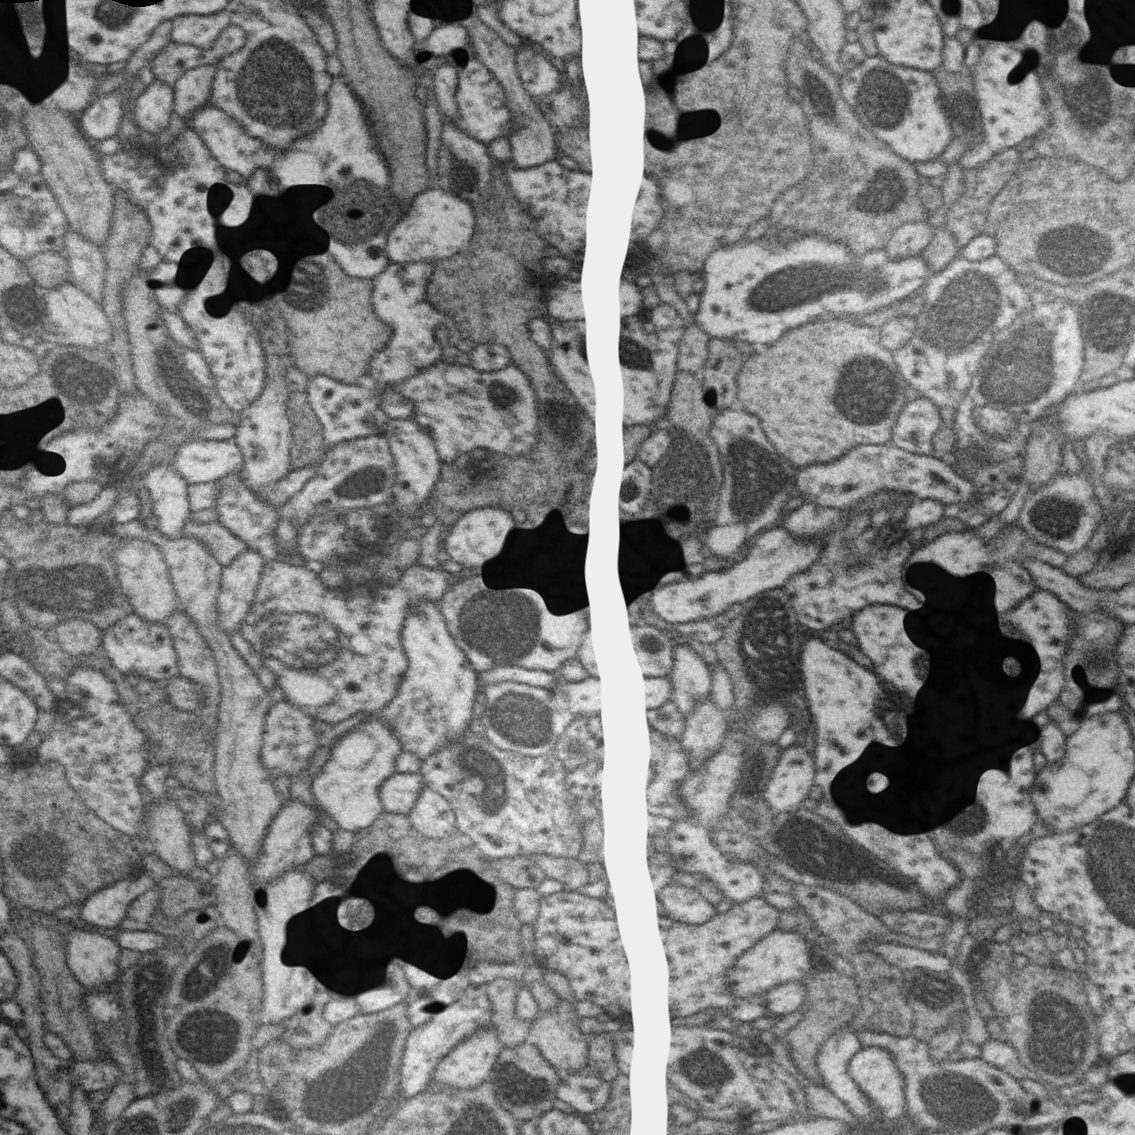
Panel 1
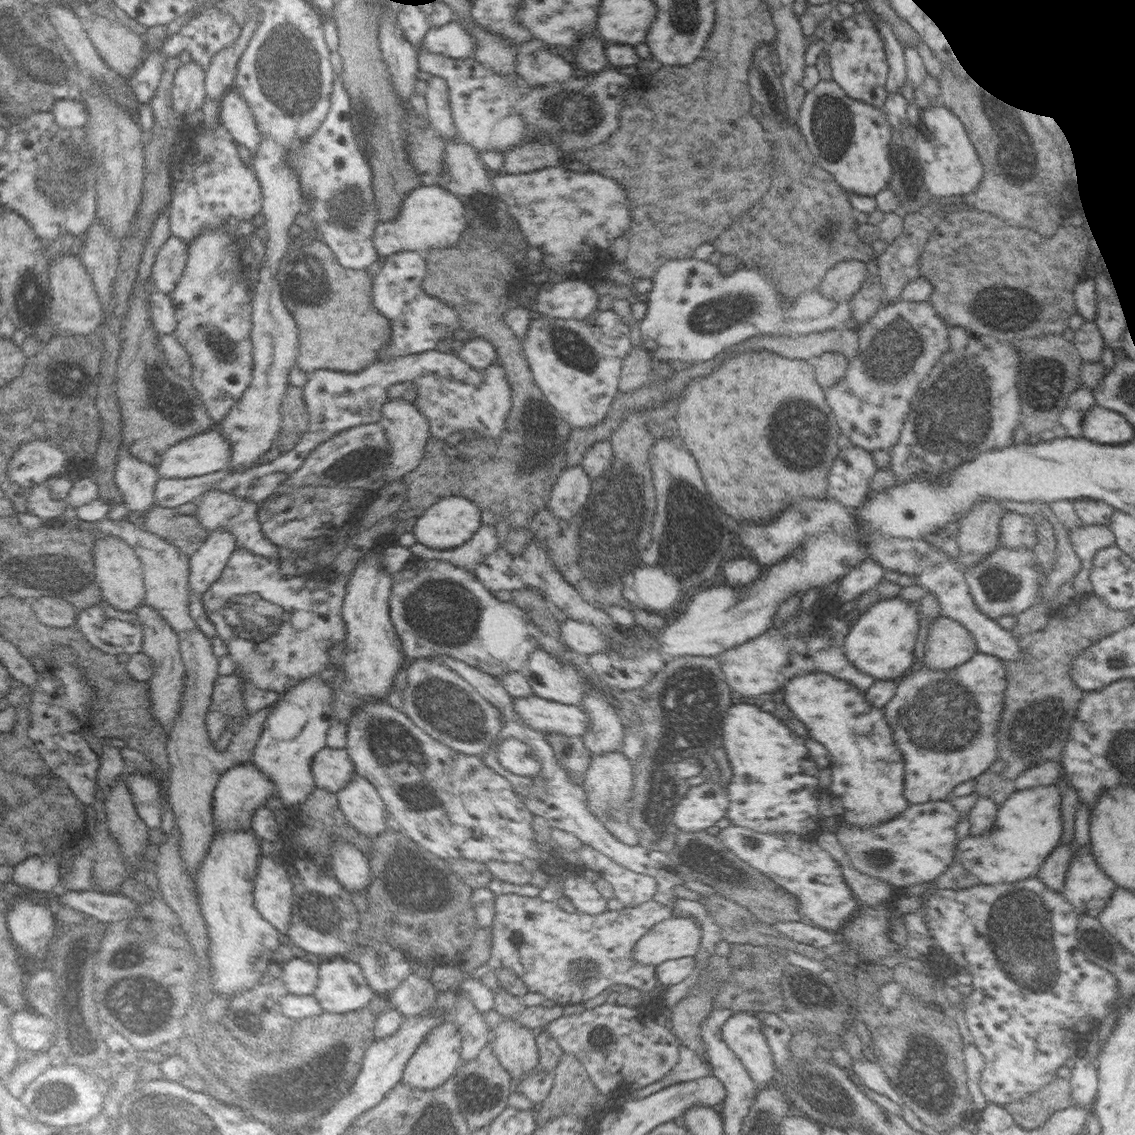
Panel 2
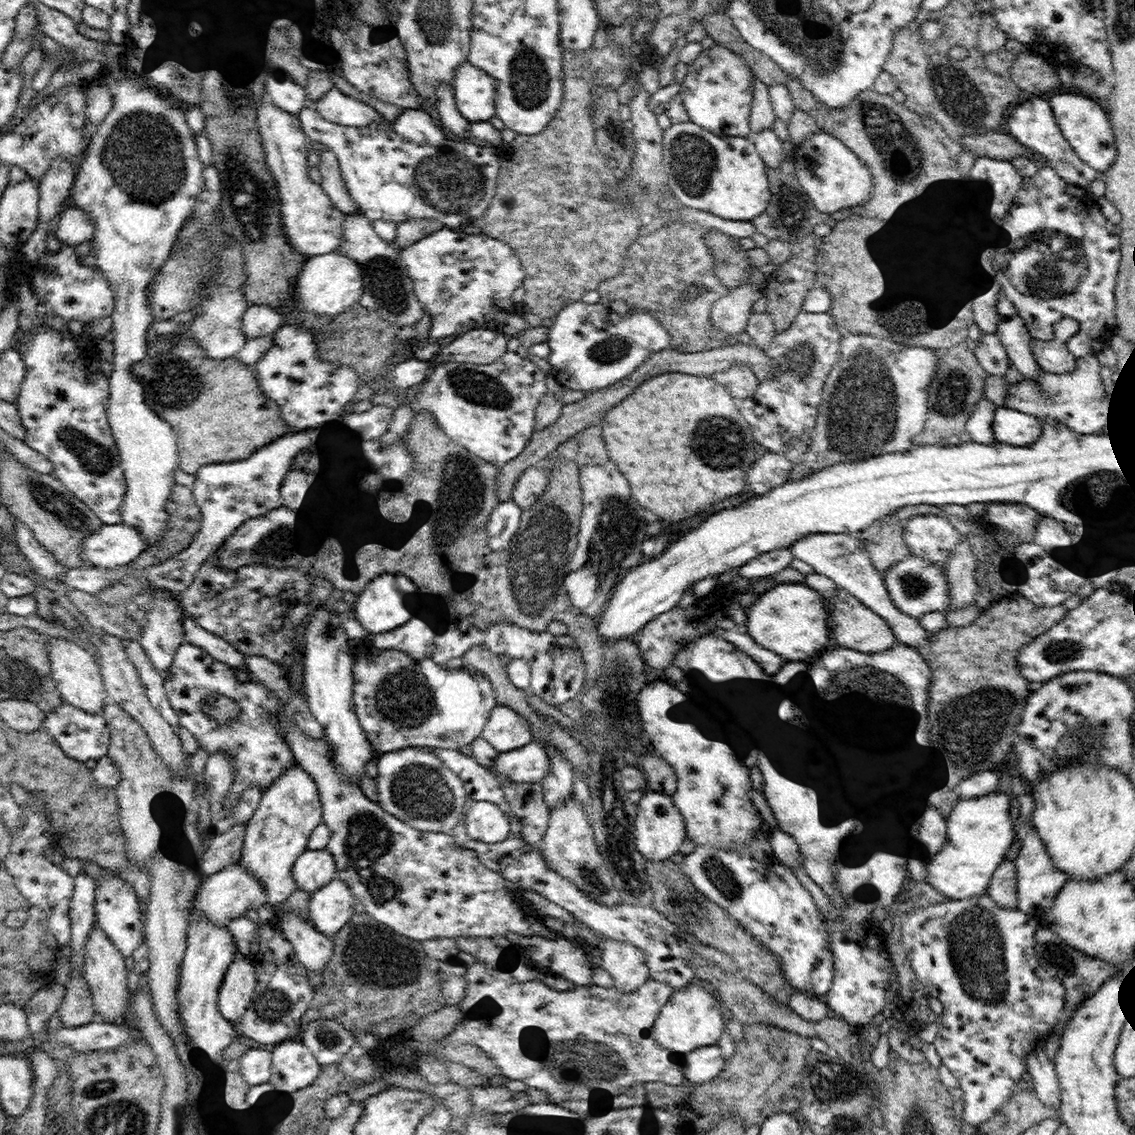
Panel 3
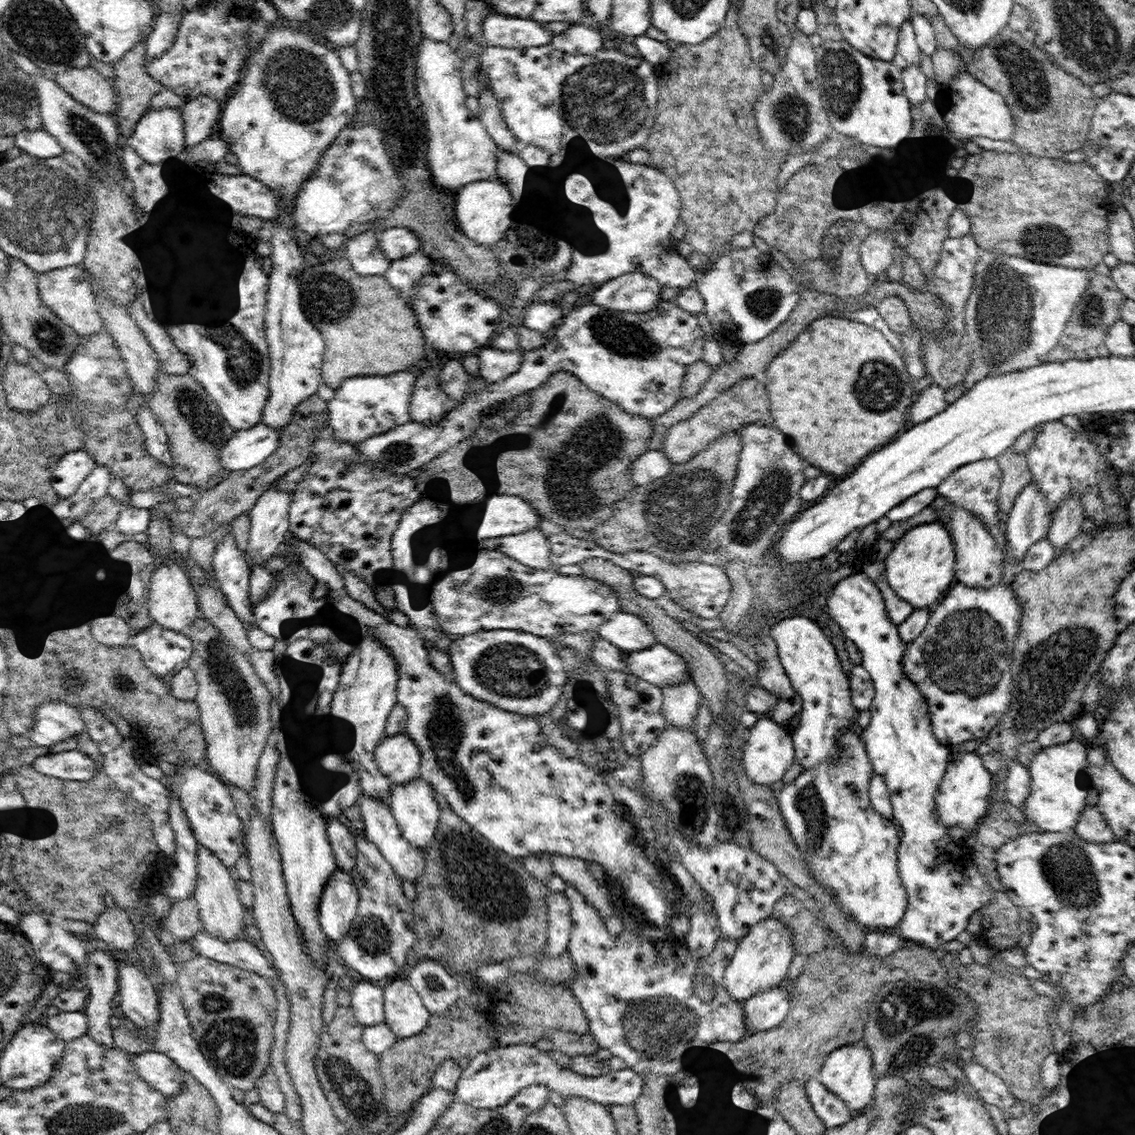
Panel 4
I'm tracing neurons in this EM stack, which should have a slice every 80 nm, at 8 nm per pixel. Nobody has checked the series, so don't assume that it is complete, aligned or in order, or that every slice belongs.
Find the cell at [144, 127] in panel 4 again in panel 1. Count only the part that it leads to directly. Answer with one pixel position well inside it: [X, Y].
[154, 110]

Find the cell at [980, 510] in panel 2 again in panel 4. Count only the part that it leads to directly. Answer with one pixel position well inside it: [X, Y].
[1015, 469]

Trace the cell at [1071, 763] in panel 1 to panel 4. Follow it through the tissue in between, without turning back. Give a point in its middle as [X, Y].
[1060, 787]

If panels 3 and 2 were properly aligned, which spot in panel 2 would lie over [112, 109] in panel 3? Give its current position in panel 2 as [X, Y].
[266, 23]

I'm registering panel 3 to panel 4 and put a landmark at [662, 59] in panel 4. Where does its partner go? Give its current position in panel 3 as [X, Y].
[502, 146]

